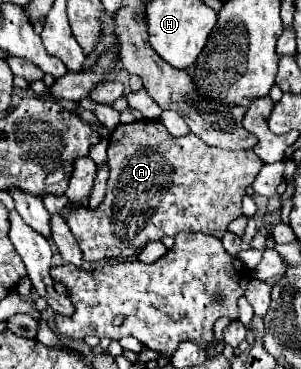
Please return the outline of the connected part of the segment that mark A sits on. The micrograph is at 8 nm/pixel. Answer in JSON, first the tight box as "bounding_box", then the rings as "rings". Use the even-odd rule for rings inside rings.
{"bounding_box":[66,119,264,261],"rings":[[[140,119],[128,125],[118,125],[110,133],[108,165],[112,165],[112,175],[108,179],[108,191],[102,207],[96,211],[88,207],[74,207],[70,217],[66,217],[80,245],[84,261],[130,259],[136,257],[146,243],[162,241],[166,235],[176,237],[182,231],[206,233],[222,239],[226,225],[242,215],[242,197],[246,195],[246,187],[254,183],[264,163],[254,157],[254,151],[210,147],[192,133],[184,137],[172,137],[160,121]]]}

